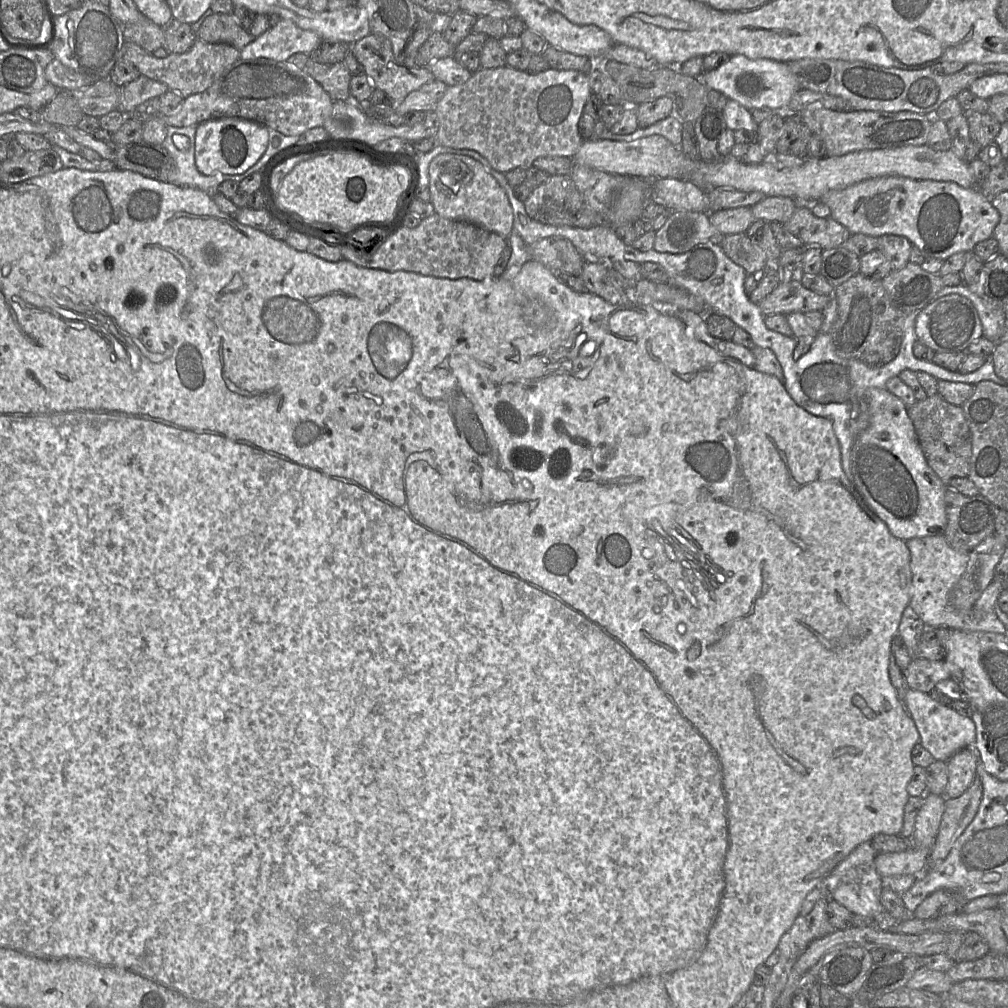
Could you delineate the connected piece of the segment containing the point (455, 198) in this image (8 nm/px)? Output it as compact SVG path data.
M441 153L435 156L429 164L429 190L431 194L431 203L433 204L434 211L440 216L451 220L458 220L474 224L484 230L496 233L504 239L507 239L508 236L510 235L511 230L513 228L513 211L510 202L508 200L508 197L506 195L506 192L498 184L497 180L492 175L490 175L485 171L483 165L474 160L473 158L466 155L457 155L451 153Z

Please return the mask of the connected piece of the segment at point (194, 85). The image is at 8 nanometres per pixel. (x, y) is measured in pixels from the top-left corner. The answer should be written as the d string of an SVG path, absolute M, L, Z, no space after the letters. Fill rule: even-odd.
M197 39L186 52L157 58L139 45L125 41L121 57L133 63L141 75L166 84L169 90L178 92L185 98L209 88L227 67L240 59L240 50L230 44L209 43Z

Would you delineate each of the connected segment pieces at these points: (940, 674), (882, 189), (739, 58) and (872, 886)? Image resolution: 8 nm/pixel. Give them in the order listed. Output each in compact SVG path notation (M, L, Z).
M923 658L913 659L903 674L909 690L924 693L931 692L937 683L951 677L944 661L930 661Z
M884 176L864 180L840 190L829 191L825 193L818 201L821 201L828 206L830 209L830 216L835 221L843 225L851 235L865 234L868 236L879 237L885 234L892 234L903 236L907 238L912 245L918 247L925 259L945 260L958 252L972 252L977 243L992 237L993 231L1000 220L1000 214L992 205L991 198L985 195L979 188L964 188L952 181L915 180L901 176Z
M734 54L714 70L701 74L700 80L710 90L723 93L728 99L752 111L768 107L773 111L784 111L793 95L801 86L786 62L772 59L752 59L742 54Z
M871 841L861 843L820 884L825 885L831 899L844 905L854 916L867 921L874 921L885 911L880 898L883 881L874 862L877 855Z

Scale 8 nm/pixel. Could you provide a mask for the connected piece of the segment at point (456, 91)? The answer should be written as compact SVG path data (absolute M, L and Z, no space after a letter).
M509 66L497 68L479 68L473 72L472 76L464 83L455 86L448 86L441 99L436 103L434 111L438 118L438 129L435 135L435 146L441 145L456 149L474 150L483 156L490 166L503 174L515 168L529 169L537 158L547 156L561 156L572 158L584 140L578 132L578 121L583 114L584 105L588 97L592 94L588 73L576 70L557 70L548 68L540 73L531 73L526 70L517 70Z

